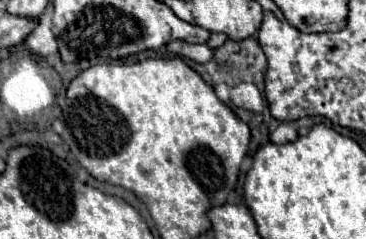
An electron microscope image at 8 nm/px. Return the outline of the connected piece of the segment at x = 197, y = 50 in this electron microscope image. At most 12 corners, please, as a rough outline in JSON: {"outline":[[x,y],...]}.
{"outline":[[183,41],[167,43],[171,55],[207,63],[213,49]]}

